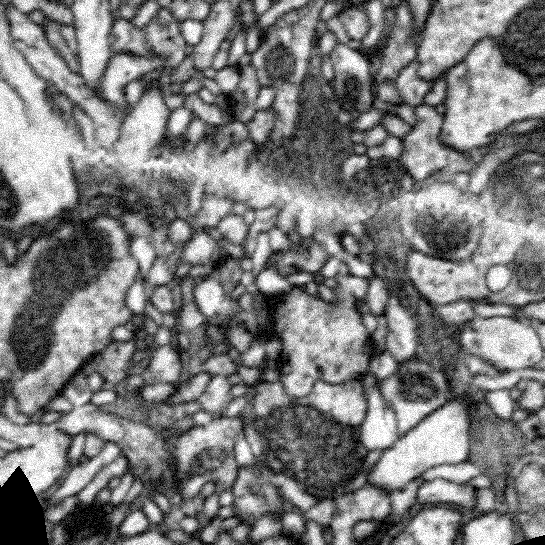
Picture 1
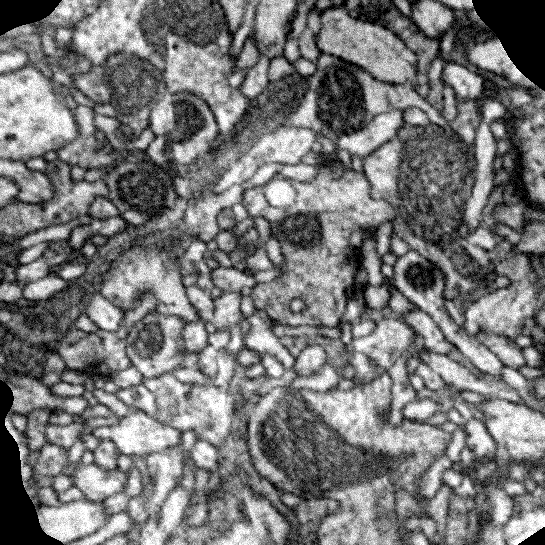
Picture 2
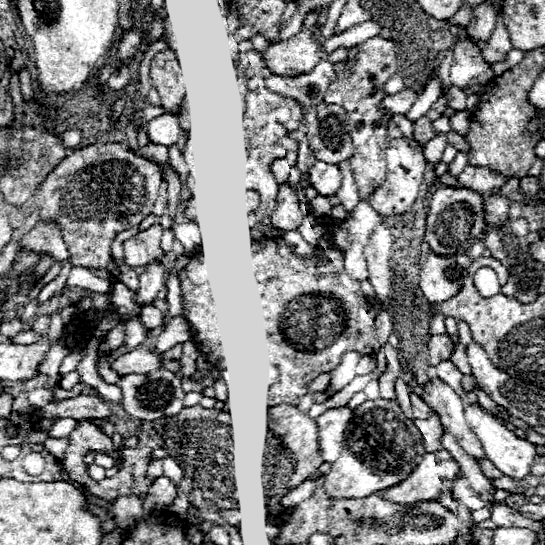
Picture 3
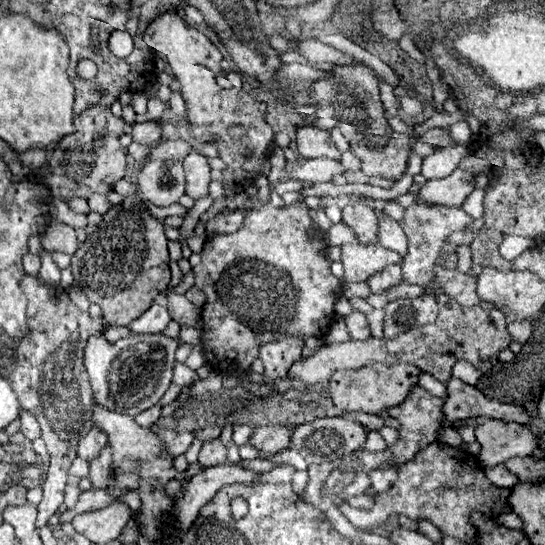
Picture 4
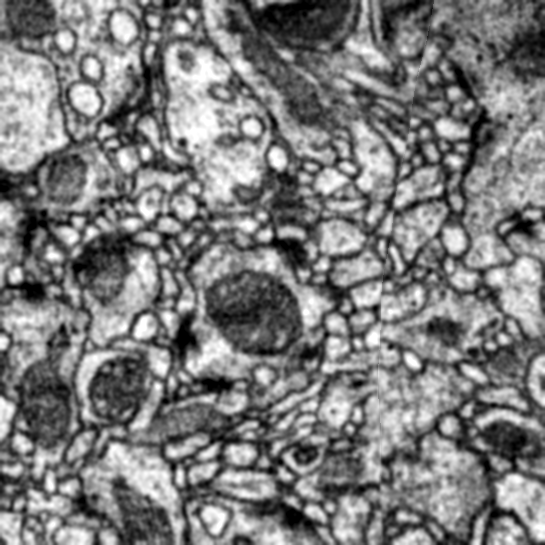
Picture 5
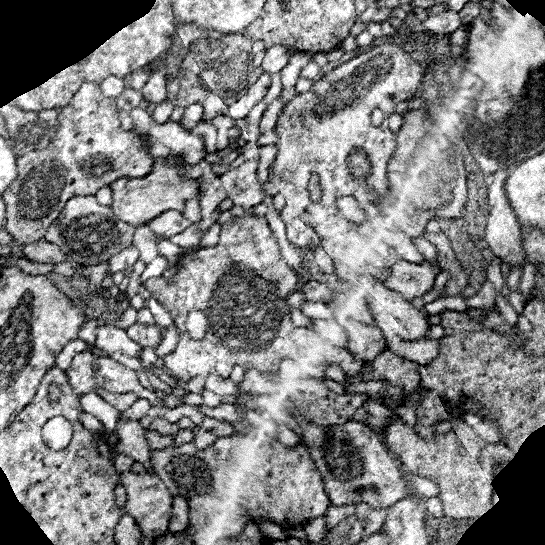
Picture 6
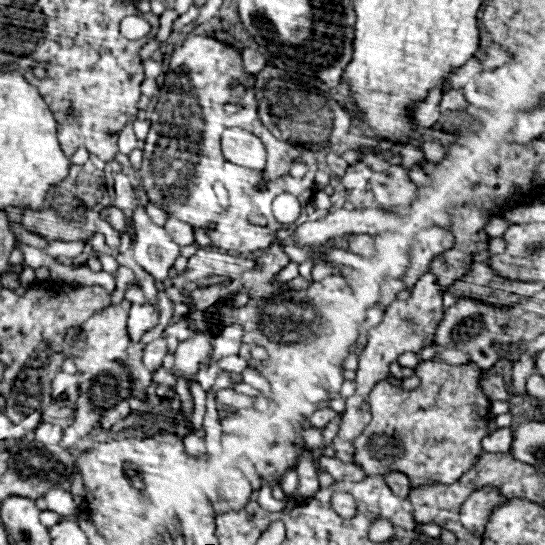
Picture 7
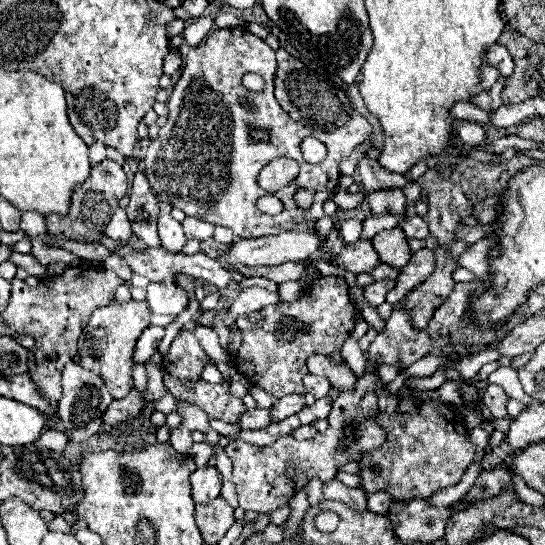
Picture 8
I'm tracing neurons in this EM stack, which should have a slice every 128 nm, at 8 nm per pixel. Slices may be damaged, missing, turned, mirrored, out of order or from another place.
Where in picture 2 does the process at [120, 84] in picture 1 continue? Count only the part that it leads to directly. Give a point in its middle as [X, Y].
[94, 483]

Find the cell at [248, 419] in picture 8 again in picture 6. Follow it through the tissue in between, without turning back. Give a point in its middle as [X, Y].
[111, 340]

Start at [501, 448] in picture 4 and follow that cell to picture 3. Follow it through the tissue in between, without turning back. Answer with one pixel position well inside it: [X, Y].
[468, 61]

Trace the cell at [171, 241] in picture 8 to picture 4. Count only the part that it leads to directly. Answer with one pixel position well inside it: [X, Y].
[162, 182]

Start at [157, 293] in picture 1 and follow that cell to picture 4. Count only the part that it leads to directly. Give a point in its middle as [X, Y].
[314, 143]

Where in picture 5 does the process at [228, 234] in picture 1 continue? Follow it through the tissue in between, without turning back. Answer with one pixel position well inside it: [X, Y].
[349, 271]

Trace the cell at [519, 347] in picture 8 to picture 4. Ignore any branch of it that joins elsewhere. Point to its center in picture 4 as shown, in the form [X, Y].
[474, 335]

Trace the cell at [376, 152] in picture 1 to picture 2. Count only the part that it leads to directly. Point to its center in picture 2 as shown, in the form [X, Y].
[71, 198]

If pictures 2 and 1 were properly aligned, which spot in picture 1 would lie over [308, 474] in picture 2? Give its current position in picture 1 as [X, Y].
[50, 253]

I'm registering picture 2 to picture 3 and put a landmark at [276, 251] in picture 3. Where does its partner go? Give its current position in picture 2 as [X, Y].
[260, 298]

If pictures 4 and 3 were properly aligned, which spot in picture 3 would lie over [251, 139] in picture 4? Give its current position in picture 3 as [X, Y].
[122, 308]

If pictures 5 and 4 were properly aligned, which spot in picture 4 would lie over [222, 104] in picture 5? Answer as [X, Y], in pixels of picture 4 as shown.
[236, 96]

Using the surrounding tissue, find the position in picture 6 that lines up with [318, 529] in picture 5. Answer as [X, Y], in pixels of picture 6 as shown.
[121, 483]

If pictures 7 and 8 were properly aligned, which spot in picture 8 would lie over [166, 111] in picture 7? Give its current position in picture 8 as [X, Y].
[182, 97]

